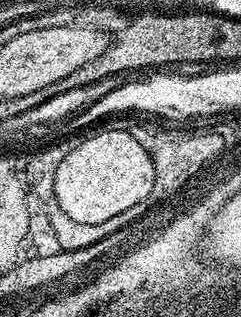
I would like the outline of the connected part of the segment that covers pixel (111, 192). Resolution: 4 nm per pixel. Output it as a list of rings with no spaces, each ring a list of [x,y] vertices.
[[[128,129],[122,133],[106,131],[74,150],[72,157],[64,161],[61,178],[56,181],[60,205],[64,205],[78,223],[105,223],[114,215],[143,206],[143,201],[151,198],[153,187],[152,156],[138,139],[128,134]]]

